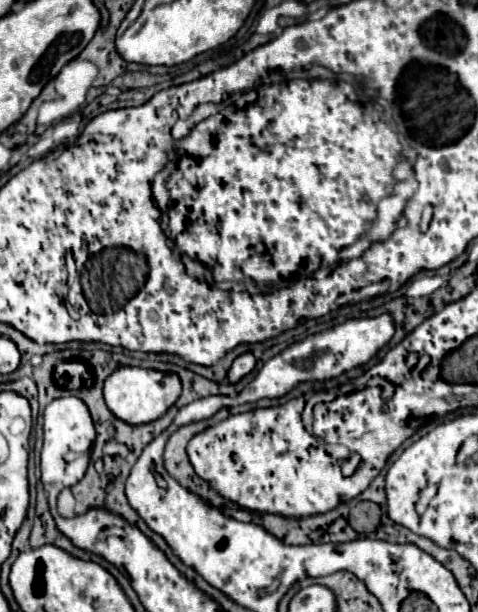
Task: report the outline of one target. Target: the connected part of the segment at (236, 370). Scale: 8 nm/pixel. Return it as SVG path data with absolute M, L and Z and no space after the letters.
M252 353L240 355L240 357L232 363L232 367L230 367L230 371L228 371L228 381L230 381L230 383L238 383L244 375L248 375L248 373L254 369L254 365L256 365L256 359L254 359Z

